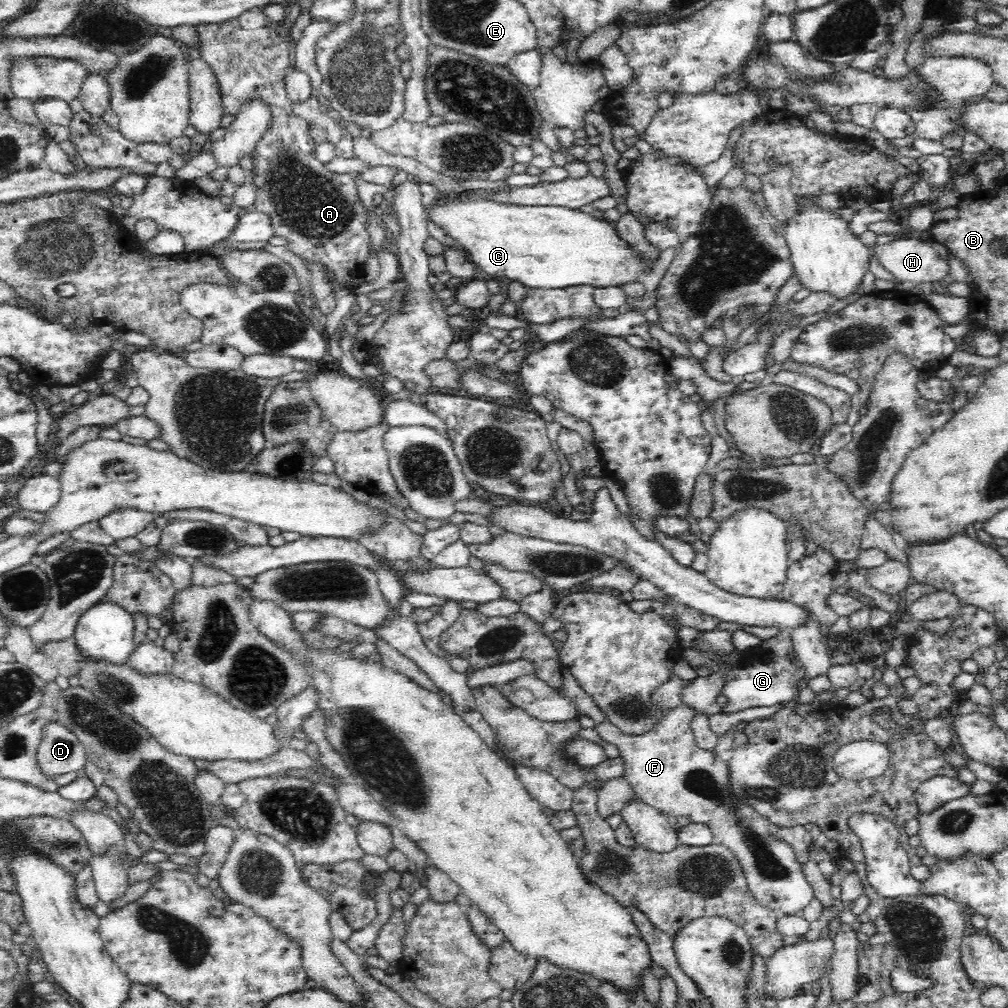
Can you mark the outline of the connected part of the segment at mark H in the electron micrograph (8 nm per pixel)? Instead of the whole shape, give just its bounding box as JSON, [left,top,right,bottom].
[871,236,950,285]

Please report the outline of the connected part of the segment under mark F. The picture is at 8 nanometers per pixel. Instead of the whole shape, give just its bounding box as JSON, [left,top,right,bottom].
[594,704,814,914]

